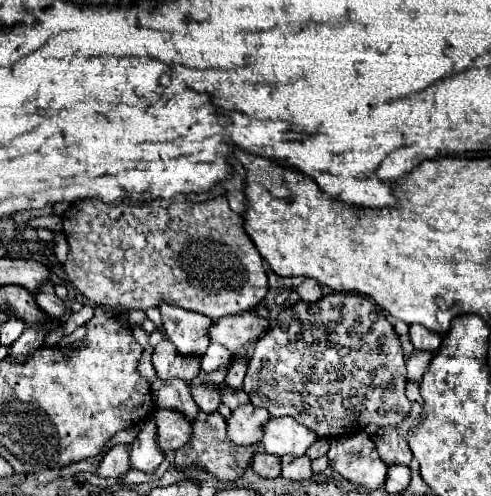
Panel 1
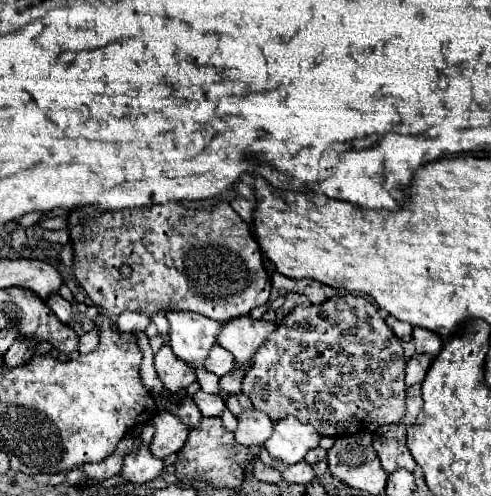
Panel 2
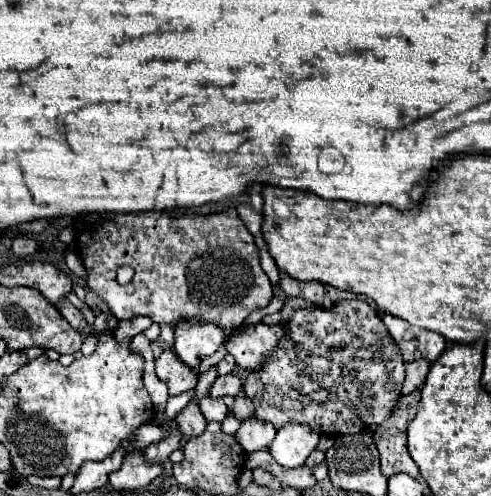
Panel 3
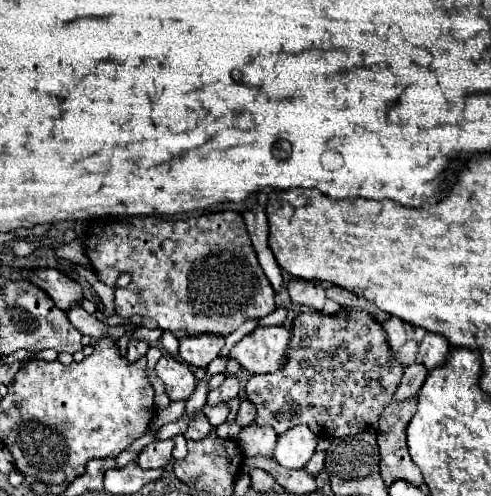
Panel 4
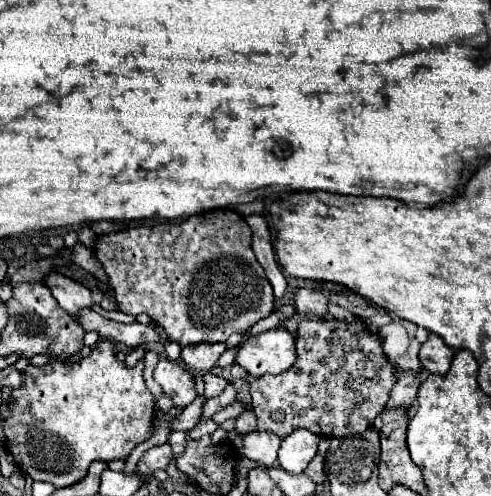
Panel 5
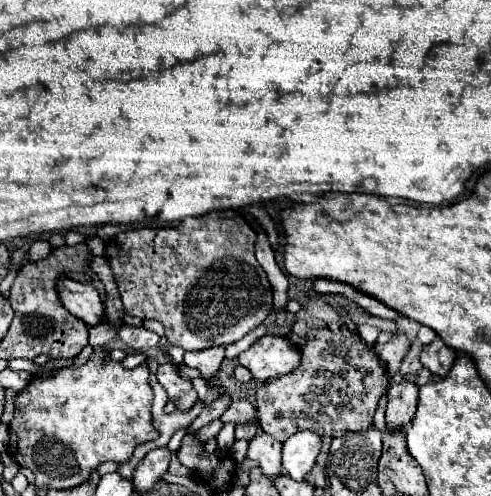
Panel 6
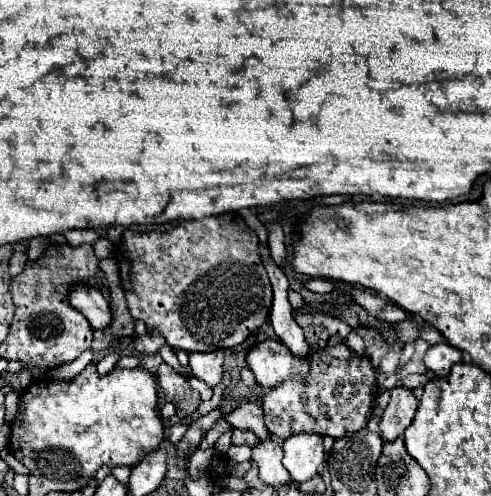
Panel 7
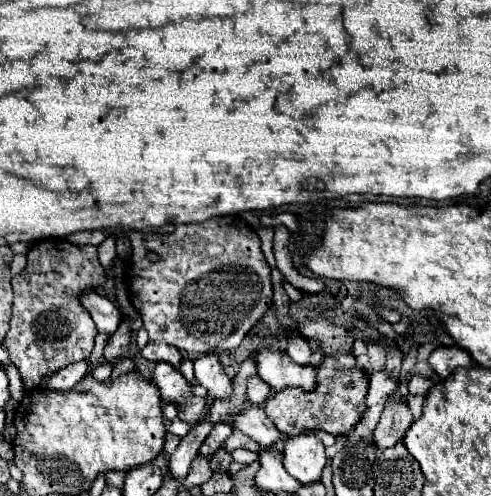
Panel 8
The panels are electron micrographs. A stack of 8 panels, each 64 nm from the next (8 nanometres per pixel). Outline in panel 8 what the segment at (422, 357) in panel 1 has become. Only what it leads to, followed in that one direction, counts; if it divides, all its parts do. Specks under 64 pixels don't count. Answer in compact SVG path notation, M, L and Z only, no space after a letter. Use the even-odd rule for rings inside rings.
M392 402L382 412L382 418L372 436L372 446L378 452L384 452L386 448L396 446L404 438L410 424L412 424L412 416L408 406L402 402Z

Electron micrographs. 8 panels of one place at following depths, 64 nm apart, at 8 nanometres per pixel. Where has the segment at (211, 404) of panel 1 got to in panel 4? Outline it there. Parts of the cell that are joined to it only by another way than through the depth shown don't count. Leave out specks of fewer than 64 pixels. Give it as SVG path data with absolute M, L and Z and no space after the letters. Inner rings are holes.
M228 404L214 406L214 408L204 406L204 414L208 416L208 420L210 420L210 424L212 424L212 426L220 426L220 424L224 424L224 422L226 422L226 416L230 414L230 406L228 406Z

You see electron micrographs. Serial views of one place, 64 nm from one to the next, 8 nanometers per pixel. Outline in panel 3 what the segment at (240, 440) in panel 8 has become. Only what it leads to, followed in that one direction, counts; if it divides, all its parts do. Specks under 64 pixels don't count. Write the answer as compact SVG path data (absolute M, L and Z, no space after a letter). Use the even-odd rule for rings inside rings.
M236 396L236 402L234 402L234 416L244 422L248 418L254 416L254 404L246 398L246 396Z

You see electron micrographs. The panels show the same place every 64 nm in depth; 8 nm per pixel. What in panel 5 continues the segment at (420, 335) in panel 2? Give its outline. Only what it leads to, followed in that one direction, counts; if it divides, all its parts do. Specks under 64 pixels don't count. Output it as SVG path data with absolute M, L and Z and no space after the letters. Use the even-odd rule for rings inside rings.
M430 334L420 348L420 362L430 374L440 374L440 376L446 374L452 358L454 358L454 350L446 346L438 334Z

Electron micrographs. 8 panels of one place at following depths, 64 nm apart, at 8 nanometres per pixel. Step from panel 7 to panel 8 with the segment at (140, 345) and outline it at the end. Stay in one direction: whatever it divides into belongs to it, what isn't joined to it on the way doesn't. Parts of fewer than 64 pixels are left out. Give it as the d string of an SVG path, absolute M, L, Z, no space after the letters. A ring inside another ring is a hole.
M148 342L146 348L142 350L142 356L150 362L168 362L174 368L180 368L182 364L182 352L164 342Z

